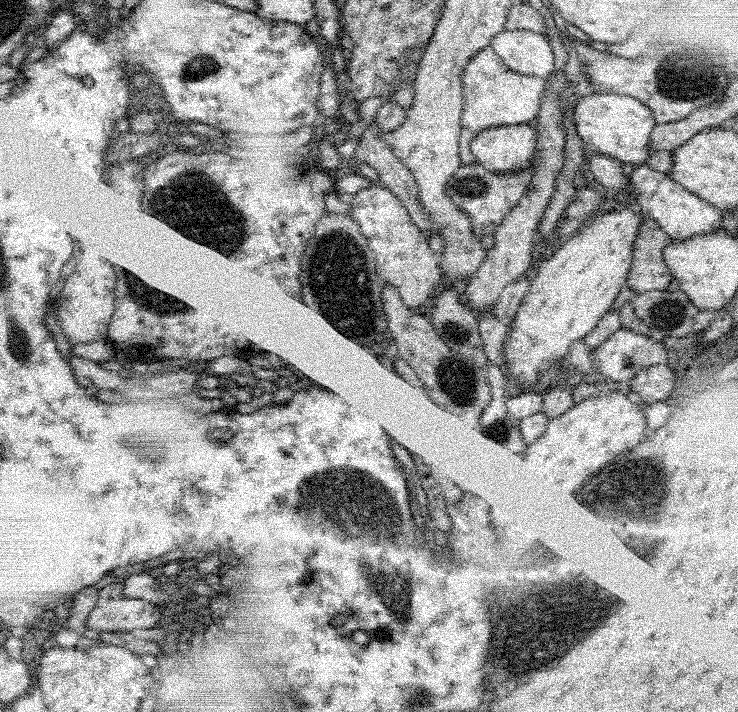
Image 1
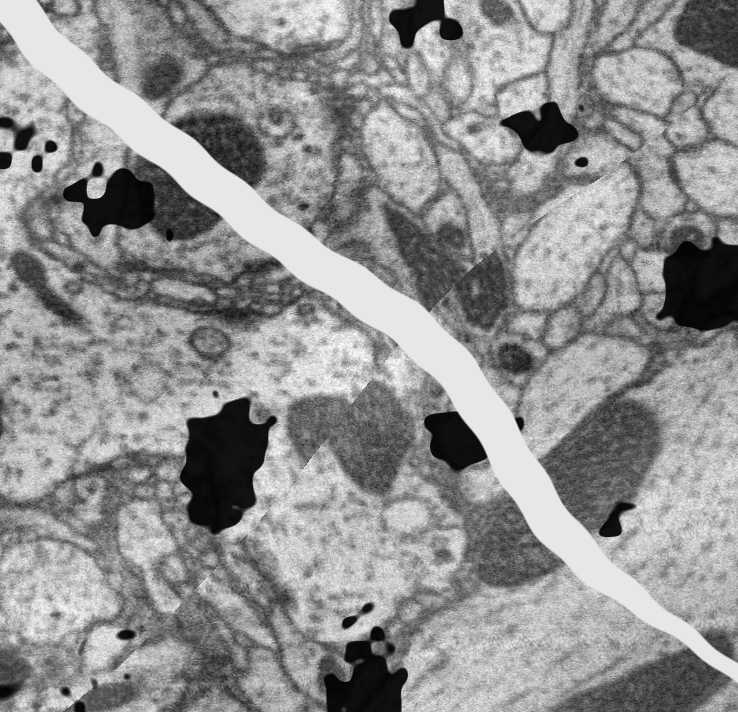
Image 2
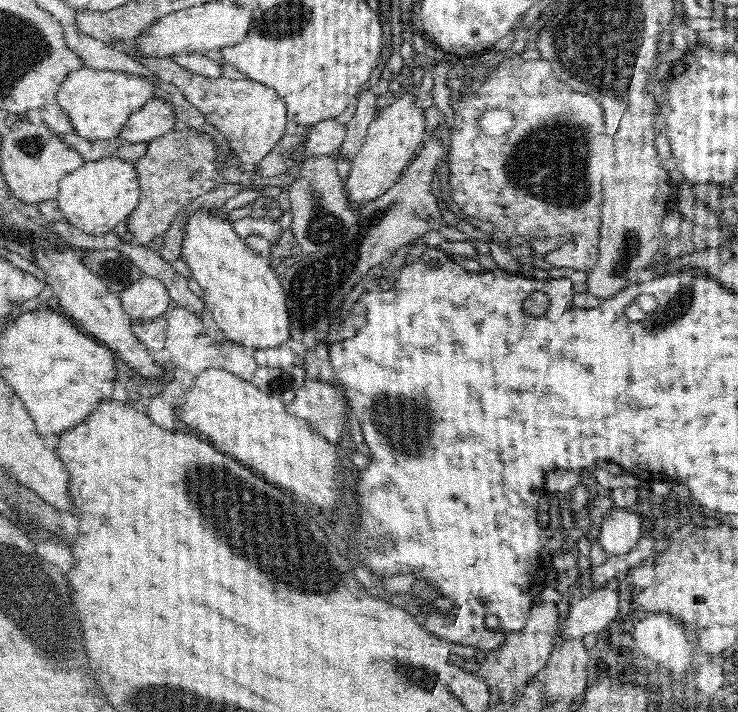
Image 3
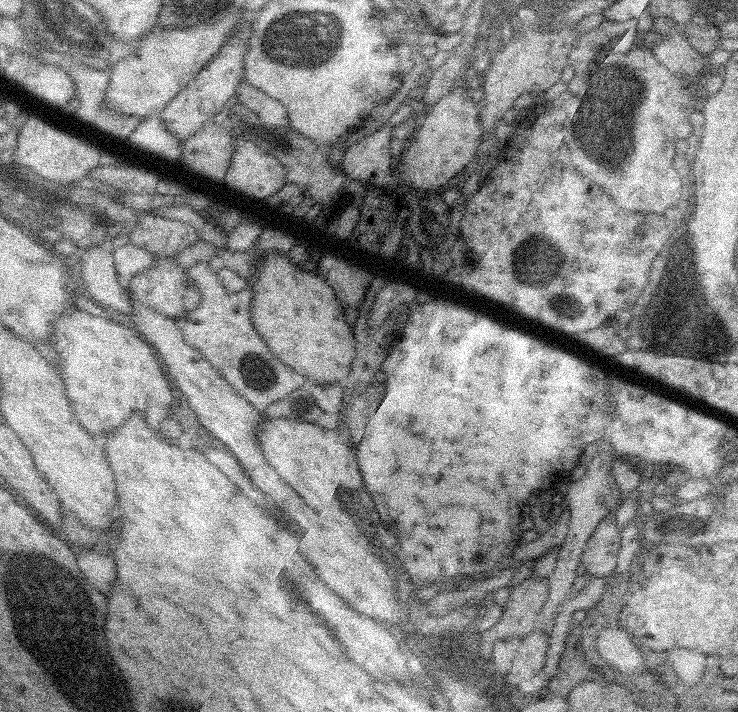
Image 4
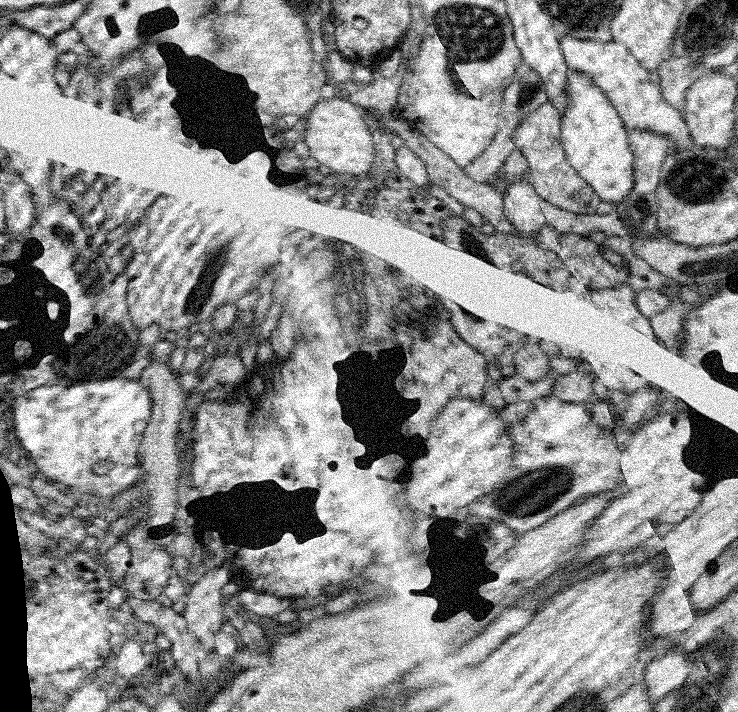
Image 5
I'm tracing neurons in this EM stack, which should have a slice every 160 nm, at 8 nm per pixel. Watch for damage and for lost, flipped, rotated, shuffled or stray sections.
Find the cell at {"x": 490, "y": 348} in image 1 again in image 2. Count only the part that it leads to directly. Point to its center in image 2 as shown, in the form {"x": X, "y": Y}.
{"x": 485, "y": 229}

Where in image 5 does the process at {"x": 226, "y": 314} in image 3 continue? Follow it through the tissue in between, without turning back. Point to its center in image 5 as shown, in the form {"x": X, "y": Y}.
{"x": 465, "y": 450}

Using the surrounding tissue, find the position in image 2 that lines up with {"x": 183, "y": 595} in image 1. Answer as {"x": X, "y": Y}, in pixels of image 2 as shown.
{"x": 148, "y": 505}

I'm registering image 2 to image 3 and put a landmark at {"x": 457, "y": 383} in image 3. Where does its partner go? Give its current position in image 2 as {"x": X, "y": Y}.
{"x": 284, "y": 407}

